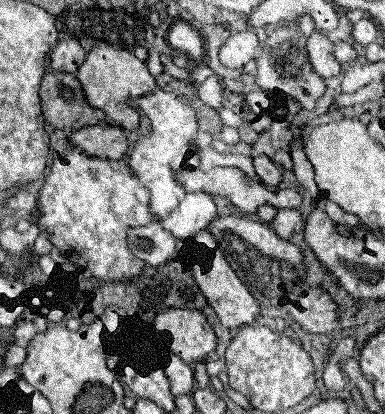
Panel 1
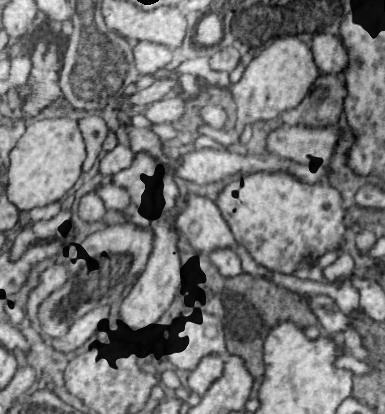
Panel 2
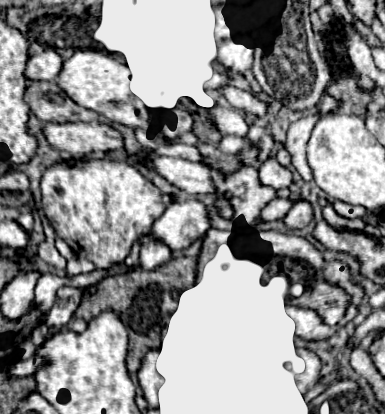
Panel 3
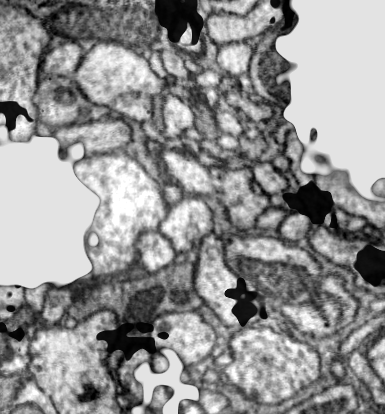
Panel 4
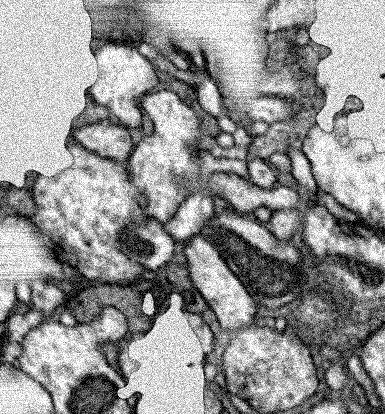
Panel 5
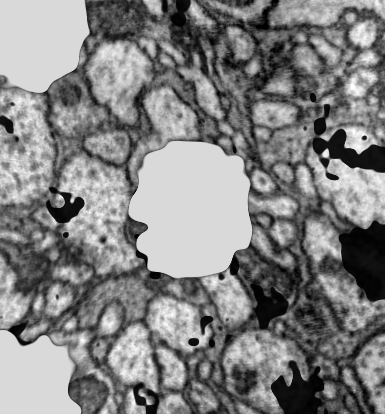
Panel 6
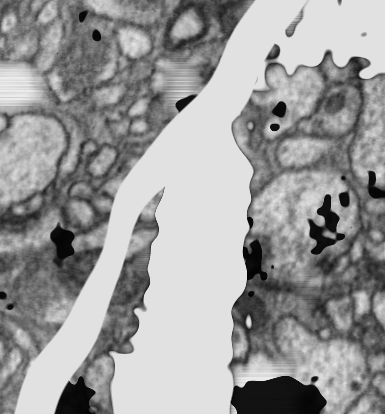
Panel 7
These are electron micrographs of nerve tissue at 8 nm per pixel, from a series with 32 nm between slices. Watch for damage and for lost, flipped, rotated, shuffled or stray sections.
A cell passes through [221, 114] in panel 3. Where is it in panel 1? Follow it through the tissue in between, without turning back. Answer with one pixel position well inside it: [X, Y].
[229, 119]

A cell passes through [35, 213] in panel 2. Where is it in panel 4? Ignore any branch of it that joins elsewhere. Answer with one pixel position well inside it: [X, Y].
[348, 223]

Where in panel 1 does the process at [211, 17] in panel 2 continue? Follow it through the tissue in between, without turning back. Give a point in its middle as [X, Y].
[183, 37]

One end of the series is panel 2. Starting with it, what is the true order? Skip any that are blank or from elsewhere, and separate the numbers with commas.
2, 3, 4, 7, 1, 5, 6

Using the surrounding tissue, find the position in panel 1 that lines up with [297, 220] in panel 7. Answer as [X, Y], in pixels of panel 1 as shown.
[101, 212]

